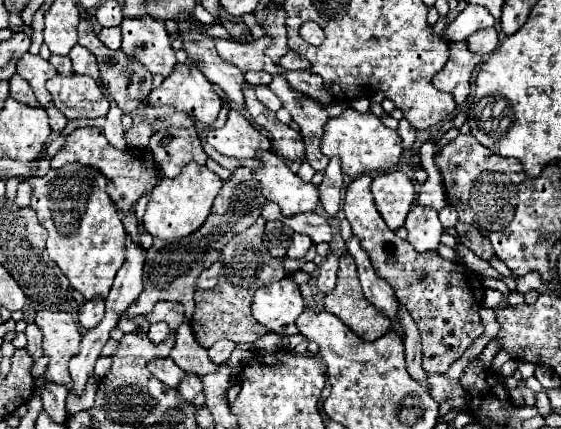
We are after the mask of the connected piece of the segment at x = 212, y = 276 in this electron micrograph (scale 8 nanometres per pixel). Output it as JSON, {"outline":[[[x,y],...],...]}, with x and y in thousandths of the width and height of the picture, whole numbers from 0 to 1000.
{"outline":[[[394,611],[376,615],[373,625],[365,625],[365,629],[358,634],[358,643],[355,643],[351,657],[348,657],[348,671],[351,671],[351,676],[380,671],[380,667],[387,662],[387,653],[390,653],[390,634],[394,634]]]}

